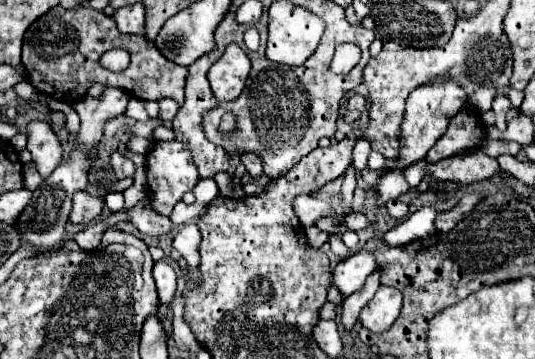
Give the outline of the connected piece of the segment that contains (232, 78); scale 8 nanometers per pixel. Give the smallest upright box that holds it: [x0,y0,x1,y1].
[208,43,250,101]

